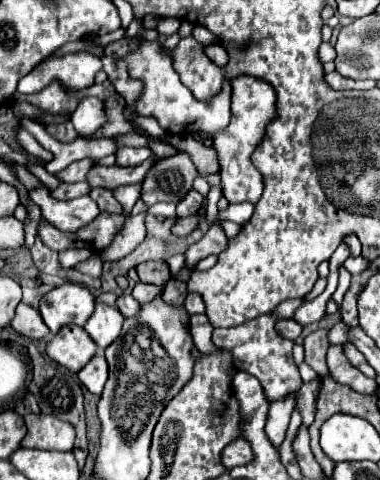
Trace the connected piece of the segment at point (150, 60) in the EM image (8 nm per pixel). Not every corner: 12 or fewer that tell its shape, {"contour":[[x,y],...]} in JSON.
{"contour":[[139,41],[127,73],[139,115],[215,137],[231,121],[231,83],[199,101],[161,41]]}

